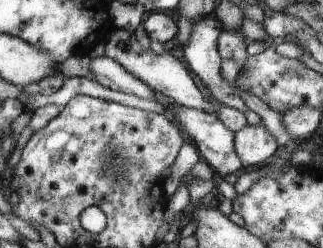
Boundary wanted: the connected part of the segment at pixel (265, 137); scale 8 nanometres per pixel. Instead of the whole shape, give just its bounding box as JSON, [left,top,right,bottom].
[235,124,278,171]

